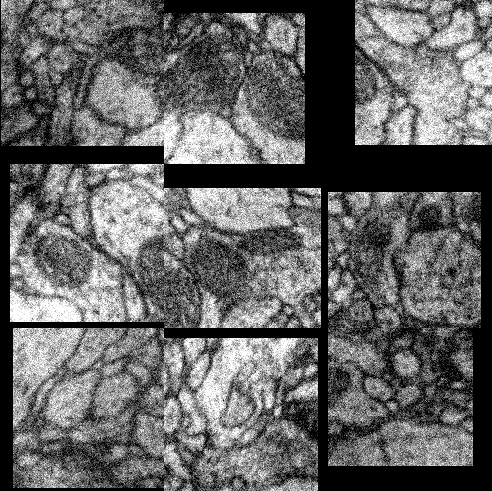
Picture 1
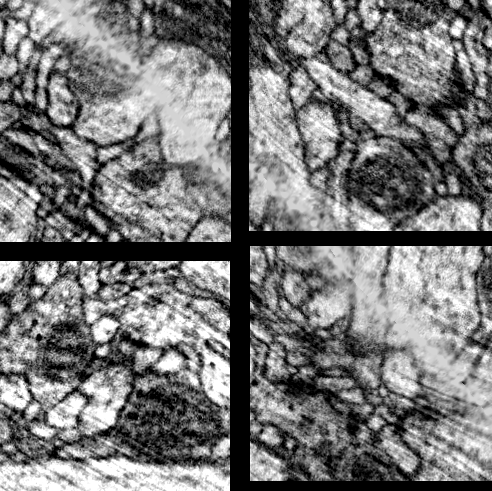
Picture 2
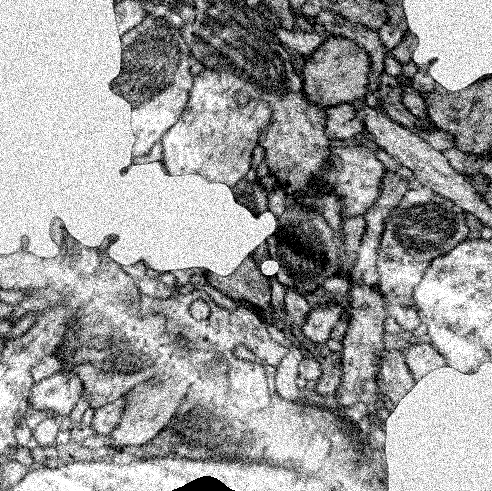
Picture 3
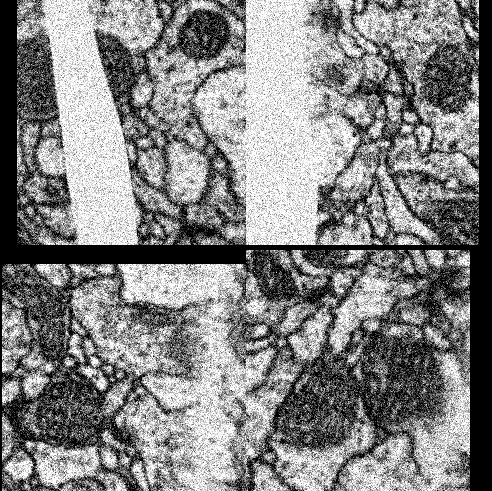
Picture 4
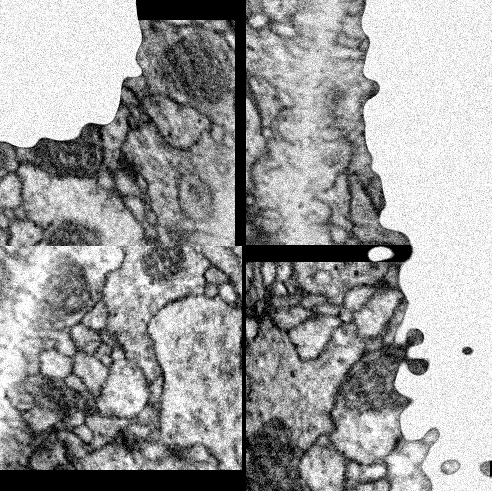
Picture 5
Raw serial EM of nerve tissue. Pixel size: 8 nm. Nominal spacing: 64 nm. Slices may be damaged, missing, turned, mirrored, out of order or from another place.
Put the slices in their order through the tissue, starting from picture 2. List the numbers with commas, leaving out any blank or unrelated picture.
2, 3, 1, 4, 5

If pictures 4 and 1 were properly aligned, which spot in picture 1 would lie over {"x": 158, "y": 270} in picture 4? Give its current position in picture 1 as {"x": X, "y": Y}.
{"x": 255, "y": 199}

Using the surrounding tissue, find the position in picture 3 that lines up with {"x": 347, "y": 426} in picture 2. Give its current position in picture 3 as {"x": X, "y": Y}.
{"x": 359, "y": 450}

